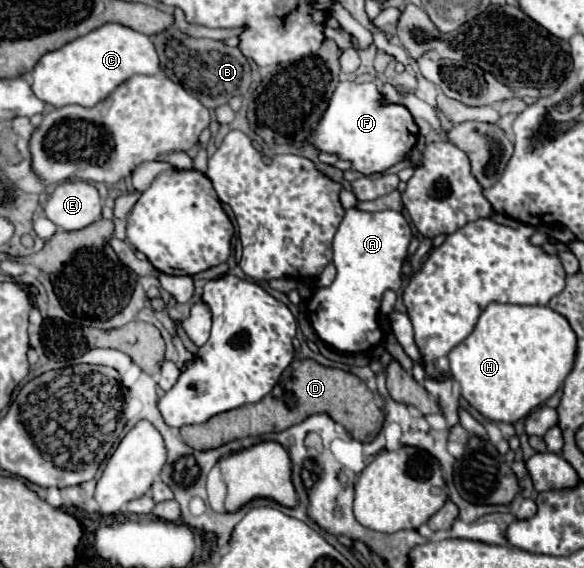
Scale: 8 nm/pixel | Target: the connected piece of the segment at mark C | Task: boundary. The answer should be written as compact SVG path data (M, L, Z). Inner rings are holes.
M103 24L101 28L89 32L87 36L81 36L63 48L45 54L35 70L33 76L33 92L47 104L61 108L69 104L79 106L95 106L111 90L115 90L119 84L127 82L127 78L135 74L161 74L159 56L155 52L155 46L149 36L135 32L121 24Z

